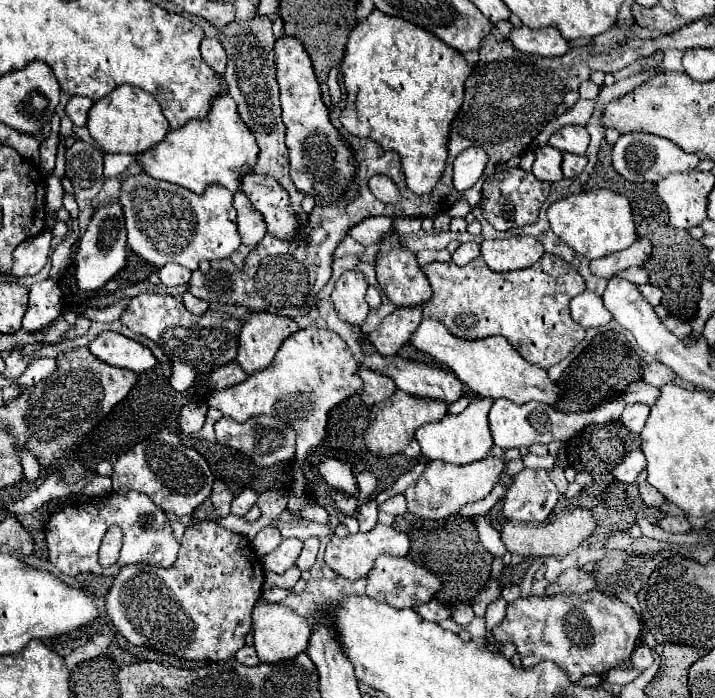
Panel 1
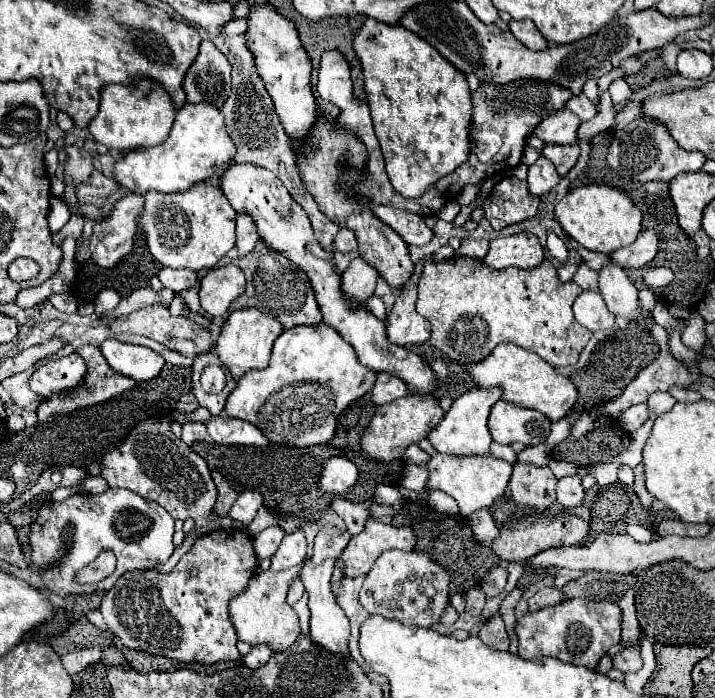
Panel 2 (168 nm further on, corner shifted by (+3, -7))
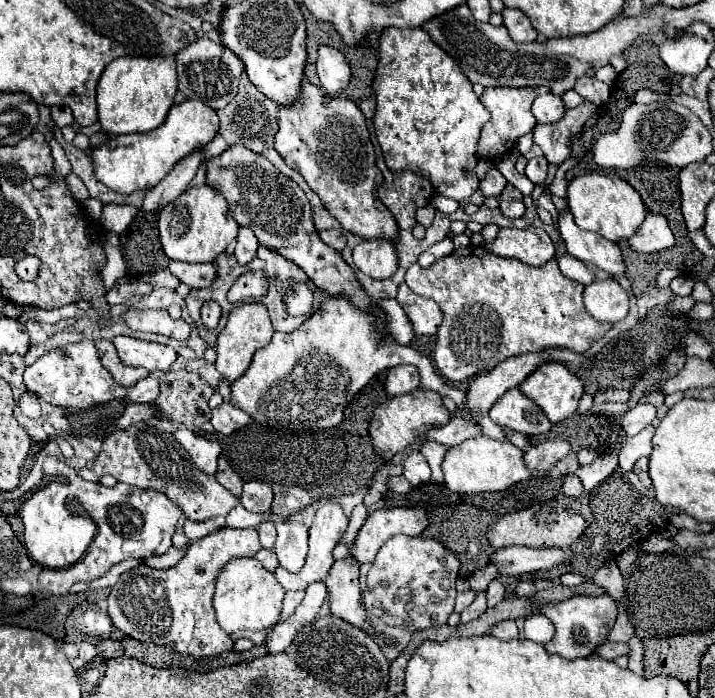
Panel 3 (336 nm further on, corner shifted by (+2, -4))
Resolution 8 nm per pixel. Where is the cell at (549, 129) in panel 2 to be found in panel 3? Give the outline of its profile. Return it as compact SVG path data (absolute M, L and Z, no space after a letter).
M544 94L544 96L538 96L534 100L532 114L536 116L536 122L550 124L550 122L558 122L558 118L562 118L566 114L566 108L562 106L562 98L560 96Z

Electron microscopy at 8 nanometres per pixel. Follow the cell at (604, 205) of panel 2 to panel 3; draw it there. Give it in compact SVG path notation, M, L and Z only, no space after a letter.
M598 172L576 176L568 184L566 200L568 200L570 212L574 214L574 222L578 228L596 232L612 242L628 240L630 236L634 236L646 218L646 210L644 210L640 194L618 176L606 176Z

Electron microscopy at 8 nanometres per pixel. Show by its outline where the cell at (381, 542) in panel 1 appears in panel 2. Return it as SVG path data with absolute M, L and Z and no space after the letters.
M367 519L365 529L351 537L347 547L343 549L343 563L345 563L345 577L357 577L371 571L375 559L387 549L413 549L415 547L415 533L411 527L393 527L379 519Z

